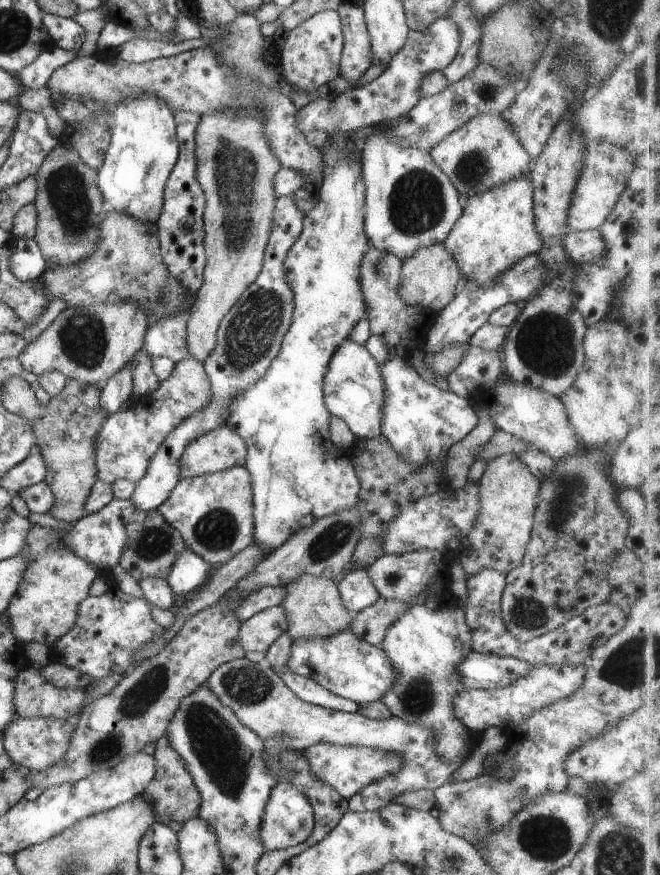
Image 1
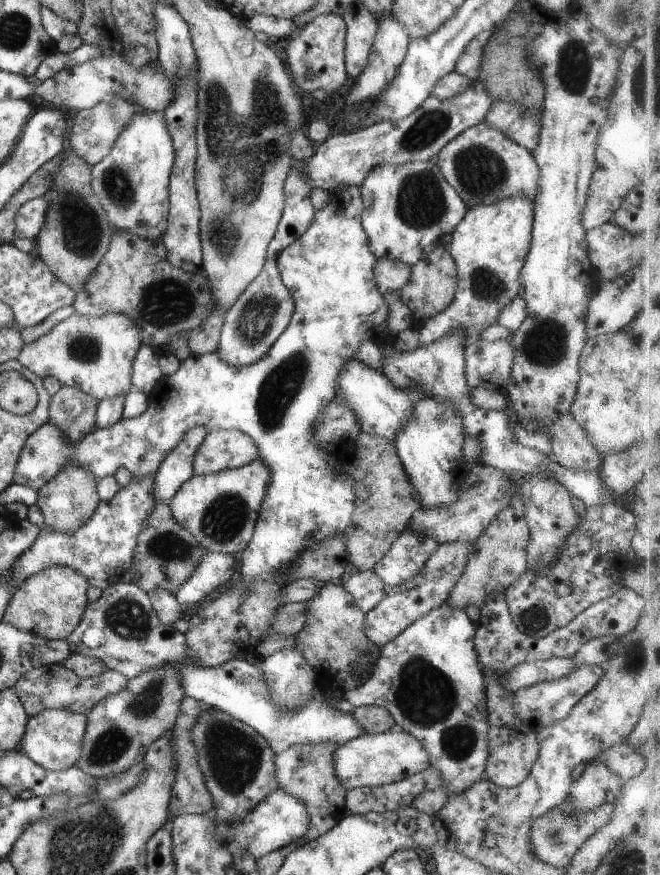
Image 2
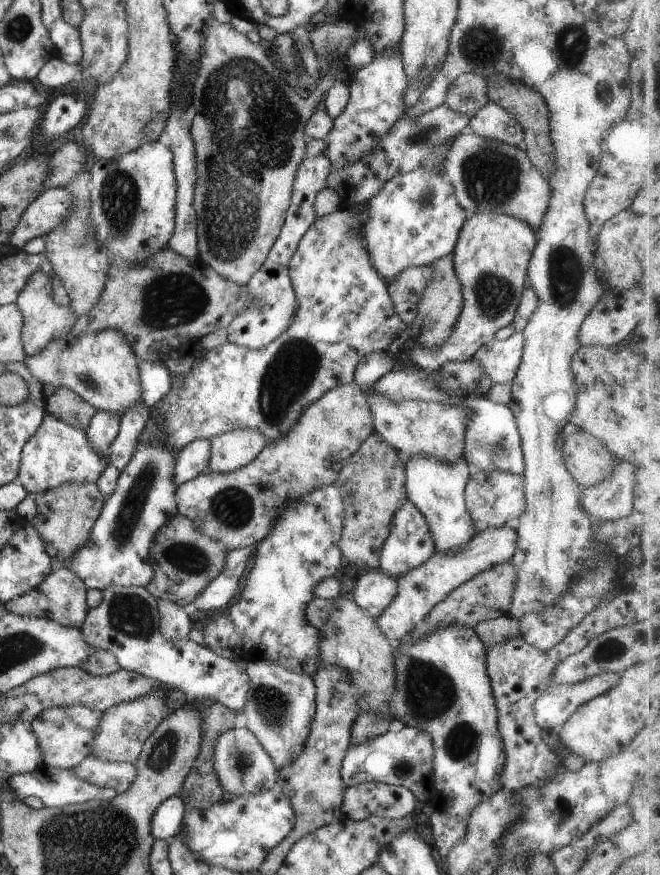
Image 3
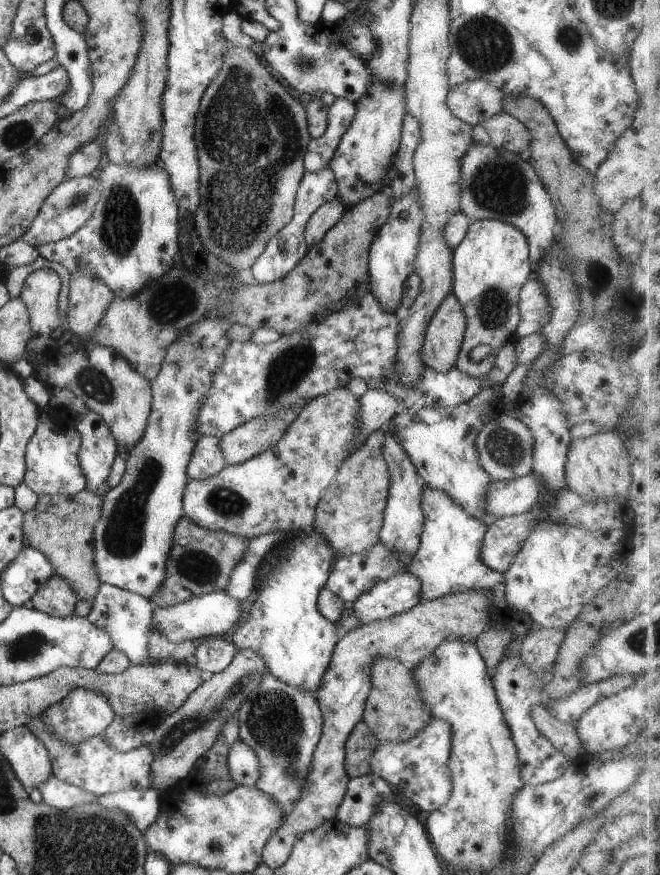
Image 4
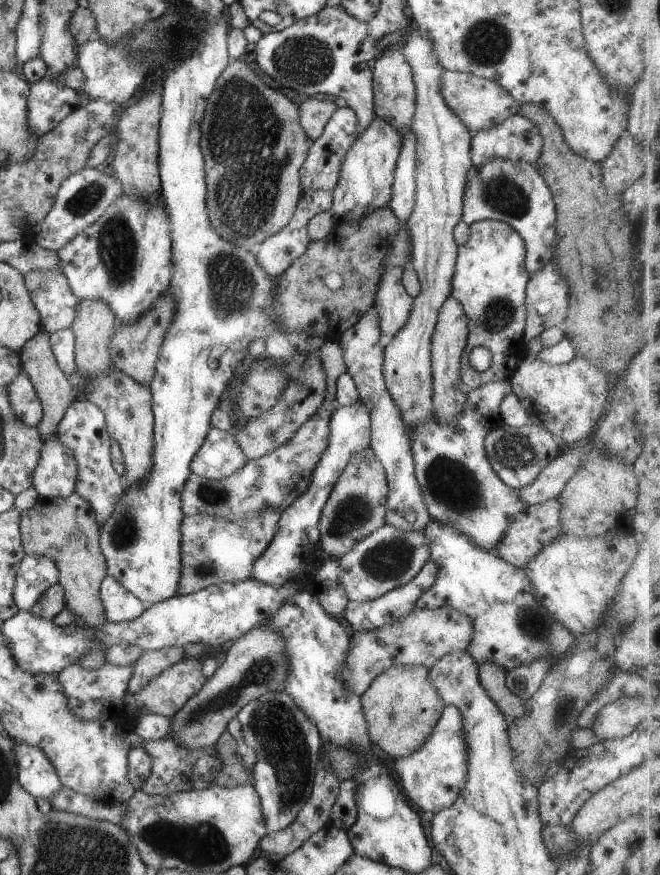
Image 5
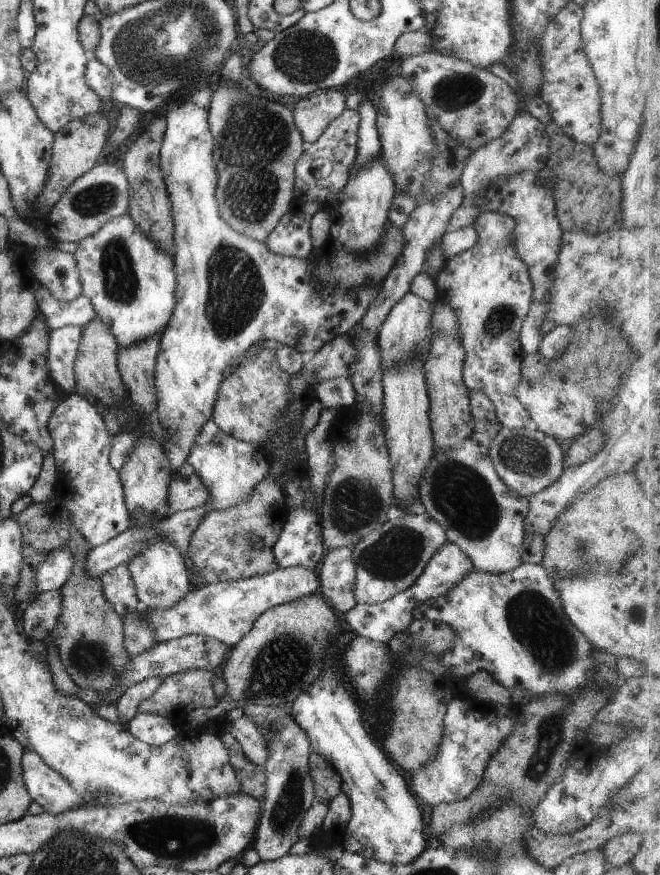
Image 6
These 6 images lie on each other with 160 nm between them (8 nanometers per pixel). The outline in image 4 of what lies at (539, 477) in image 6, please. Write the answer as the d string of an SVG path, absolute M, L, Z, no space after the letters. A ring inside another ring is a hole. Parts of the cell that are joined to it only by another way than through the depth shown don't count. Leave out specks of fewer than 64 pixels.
M504 410L491 421L487 421L474 440L478 463L493 481L508 481L531 473L533 443L528 428Z

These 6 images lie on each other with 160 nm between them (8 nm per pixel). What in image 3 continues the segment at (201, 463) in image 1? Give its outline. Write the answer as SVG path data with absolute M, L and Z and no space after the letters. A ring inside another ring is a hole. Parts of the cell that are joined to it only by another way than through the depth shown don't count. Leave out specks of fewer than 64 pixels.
M250 428L212 436L207 471L224 473L242 467L251 462L267 443L259 430Z

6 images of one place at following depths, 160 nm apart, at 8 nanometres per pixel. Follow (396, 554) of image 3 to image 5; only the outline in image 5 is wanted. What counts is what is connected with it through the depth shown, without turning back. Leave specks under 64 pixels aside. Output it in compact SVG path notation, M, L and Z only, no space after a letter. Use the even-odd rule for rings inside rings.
M371 307L353 326L342 332L338 346L341 348L345 373L353 379L359 402L369 411L370 447L386 474L388 493L385 501L385 522L402 531L418 531L423 530L431 518L414 477L414 458L401 413L385 388L382 375L383 343L377 312Z

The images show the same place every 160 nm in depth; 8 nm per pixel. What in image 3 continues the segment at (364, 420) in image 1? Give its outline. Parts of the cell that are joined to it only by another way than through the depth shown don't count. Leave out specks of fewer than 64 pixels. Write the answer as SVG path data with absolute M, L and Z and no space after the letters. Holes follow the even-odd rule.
M370 388L364 390L372 416L372 427L381 438L397 452L405 456L432 456L438 461L451 463L463 456L464 432L468 421L468 412L457 405L426 403L425 401L399 401L394 403L387 397L373 393Z

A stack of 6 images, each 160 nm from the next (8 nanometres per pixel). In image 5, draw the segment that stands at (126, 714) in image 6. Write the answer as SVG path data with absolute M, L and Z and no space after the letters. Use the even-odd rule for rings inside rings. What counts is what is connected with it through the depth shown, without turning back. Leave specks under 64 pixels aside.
M163 647L157 650L144 650L134 662L131 676L128 678L126 694L139 692L151 677L157 676L164 668L183 659L181 647Z

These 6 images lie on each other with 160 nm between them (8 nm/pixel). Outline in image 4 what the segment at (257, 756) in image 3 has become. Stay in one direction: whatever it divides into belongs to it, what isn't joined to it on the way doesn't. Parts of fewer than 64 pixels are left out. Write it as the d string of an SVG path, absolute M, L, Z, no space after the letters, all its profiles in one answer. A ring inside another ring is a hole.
M239 738L232 742L226 756L231 778L238 785L251 786L259 776L258 758L255 751Z

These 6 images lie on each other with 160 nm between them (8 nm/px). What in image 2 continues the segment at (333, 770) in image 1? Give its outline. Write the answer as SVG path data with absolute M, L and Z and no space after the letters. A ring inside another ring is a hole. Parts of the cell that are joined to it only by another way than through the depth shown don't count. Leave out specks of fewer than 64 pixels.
M405 731L369 734L367 732L345 741L333 751L336 779L345 791L355 787L378 787L414 775L426 769L428 754L414 736Z

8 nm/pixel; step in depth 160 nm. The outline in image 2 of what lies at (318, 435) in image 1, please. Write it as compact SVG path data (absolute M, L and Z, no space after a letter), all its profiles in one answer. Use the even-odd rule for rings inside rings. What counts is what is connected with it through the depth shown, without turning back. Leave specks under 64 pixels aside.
M340 185L333 193L328 193L328 195L330 196L330 200L321 209L315 211L305 232L302 232L291 244L289 244L288 247L285 247L279 253L278 257L276 257L276 267L279 271L281 282L283 283L283 286L287 288L289 294L294 300L294 311L292 312L289 324L285 327L285 330L275 339L275 342L256 363L251 363L242 367L232 367L226 365L216 355L215 351L205 353L204 355L189 354L189 356L179 360L175 372L172 372L170 375L164 375L157 381L156 386L151 389L151 392L146 394L147 407L139 416L133 417L132 419L121 418L117 422L114 422L110 427L103 427L102 429L94 428L94 430L89 431L83 436L81 440L74 443L68 443L63 439L54 424L47 422L43 423L25 439L12 476L13 483L37 490L64 465L75 465L76 467L84 468L97 480L113 474L119 467L126 468L133 476L141 476L149 473L153 474L158 469L159 463L163 460L163 457L179 442L179 440L181 440L183 433L187 432L187 430L194 426L200 426L206 428L206 430L219 428L235 429L245 435L249 435L253 439L257 448L257 458L268 466L269 480L265 496L263 497L258 510L258 515L254 524L254 531L252 532L247 546L241 551L239 574L241 574L242 582L246 583L248 591L242 598L242 603L239 605L238 611L240 612L242 625L247 629L251 650L261 658L278 651L279 649L295 649L294 635L282 637L275 631L267 633L270 630L270 624L272 623L275 611L283 605L279 600L281 589L291 581L284 572L287 572L290 564L300 556L303 550L309 548L312 544L325 540L326 538L341 535L349 526L351 513L354 509L354 492L352 489L351 477L340 470L338 458L332 460L326 450L320 449L312 441L312 424L322 408L335 396L336 378L341 367L354 355L354 352L358 349L361 341L369 339L370 341L373 340L375 343L379 343L382 340L382 334L384 333L383 324L388 317L388 306L385 304L384 298L377 290L376 282L373 281L374 274L372 270L377 258L375 258L374 254L371 254L371 251L369 250L366 232L363 230L361 224L362 202L360 197L360 187L351 185L343 187Z

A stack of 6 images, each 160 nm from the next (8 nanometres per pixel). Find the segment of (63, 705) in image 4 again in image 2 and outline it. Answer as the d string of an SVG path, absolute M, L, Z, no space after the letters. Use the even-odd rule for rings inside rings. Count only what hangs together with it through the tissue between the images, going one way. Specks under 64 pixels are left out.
M45 709L28 717L17 750L45 770L62 771L76 764L85 729L86 714L67 709Z

